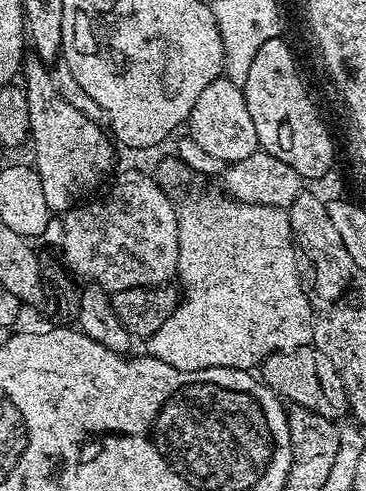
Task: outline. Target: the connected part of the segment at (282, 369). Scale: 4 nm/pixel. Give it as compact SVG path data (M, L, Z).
M314 344L286 349L280 353L270 353L262 363L261 380L284 402L292 406L300 405L329 418L334 418L335 413L348 412L347 392L341 375L333 367L329 355L316 349Z

